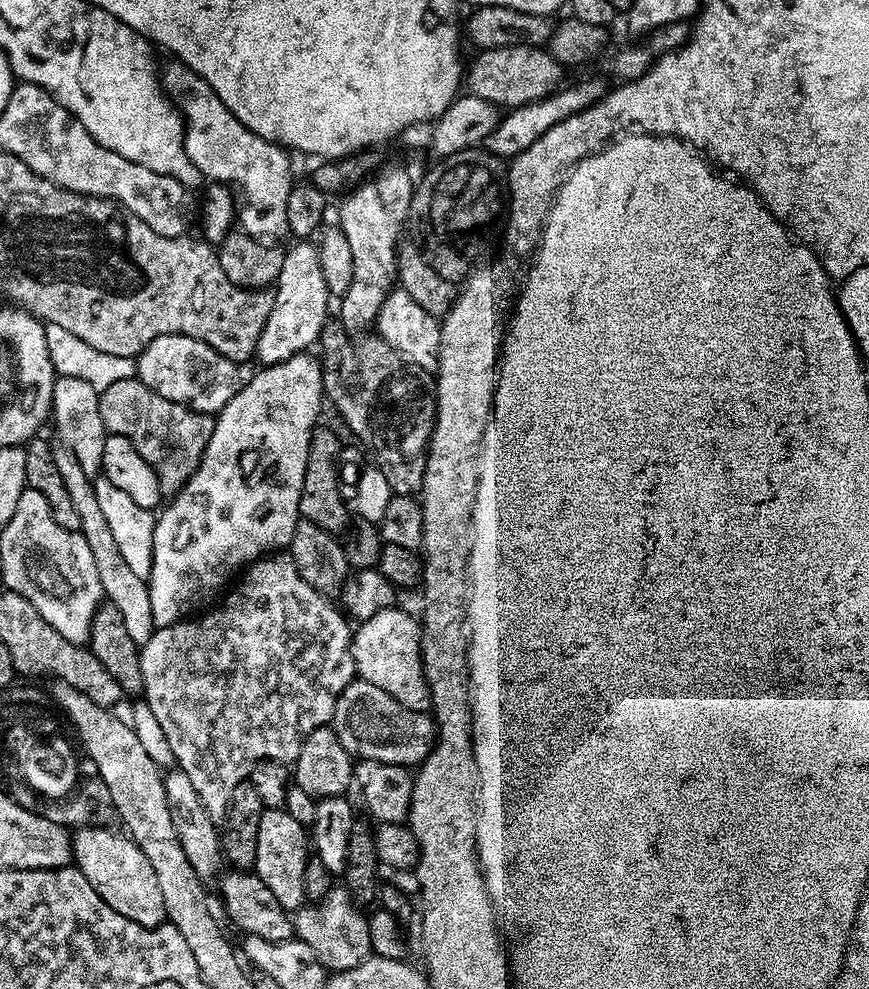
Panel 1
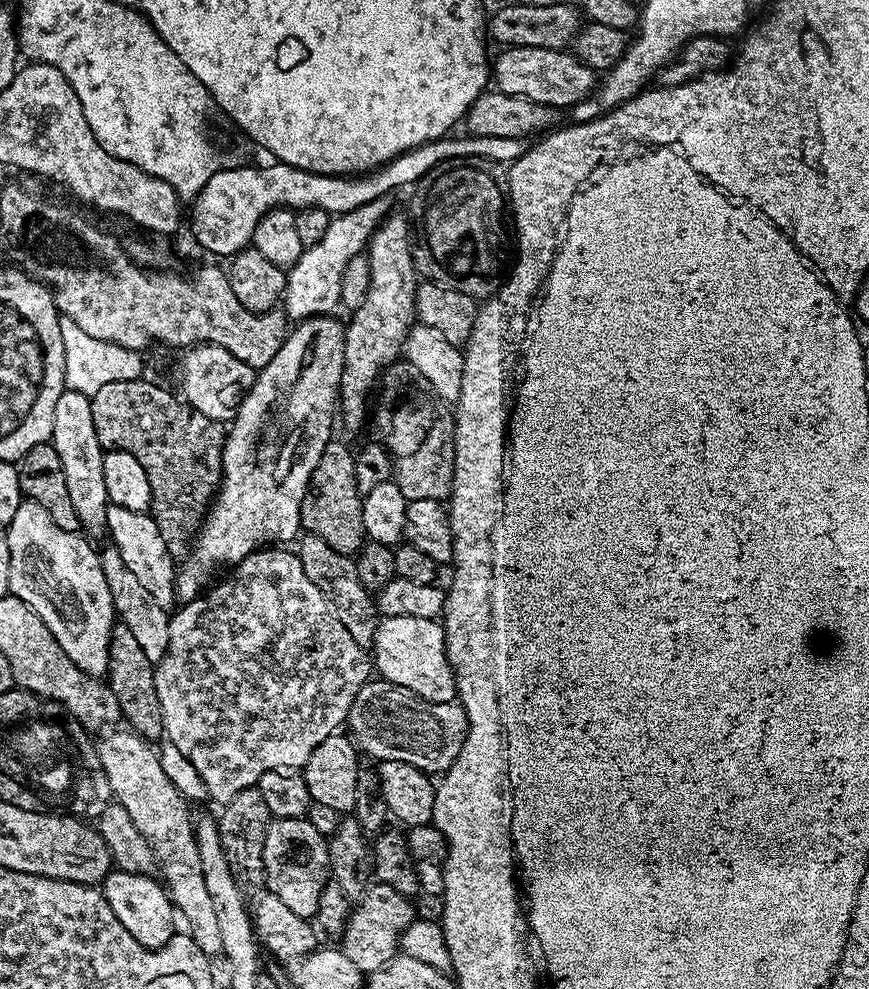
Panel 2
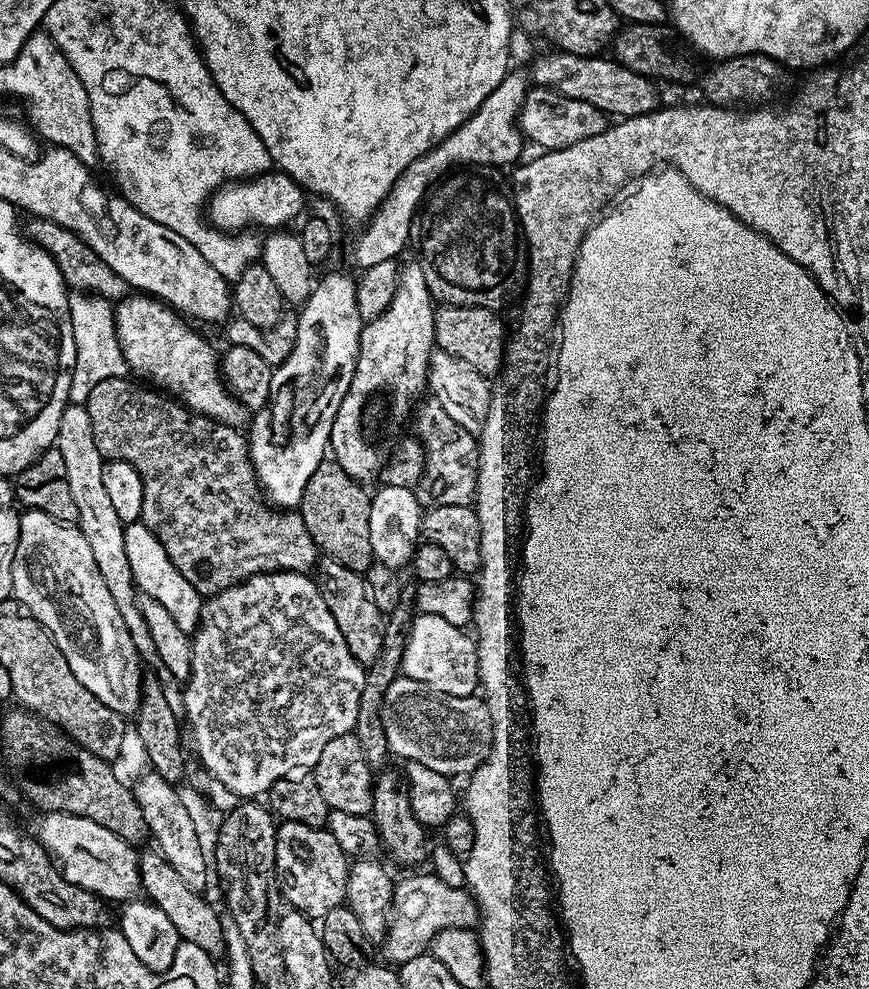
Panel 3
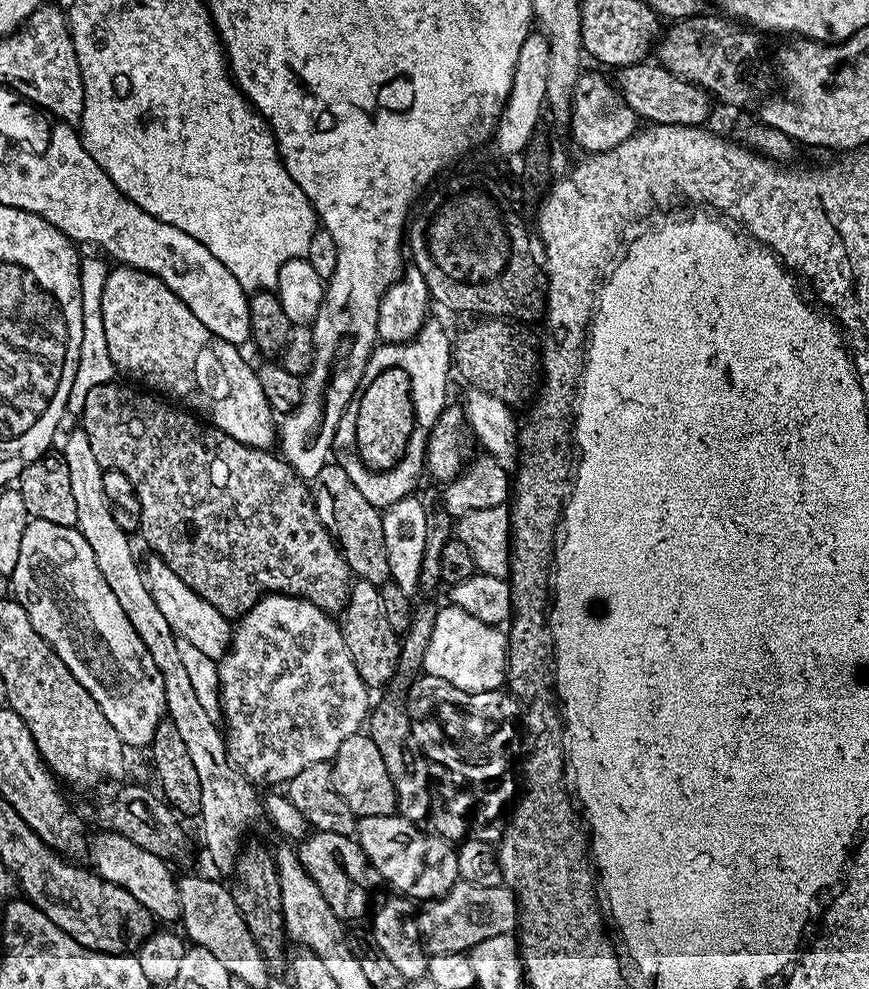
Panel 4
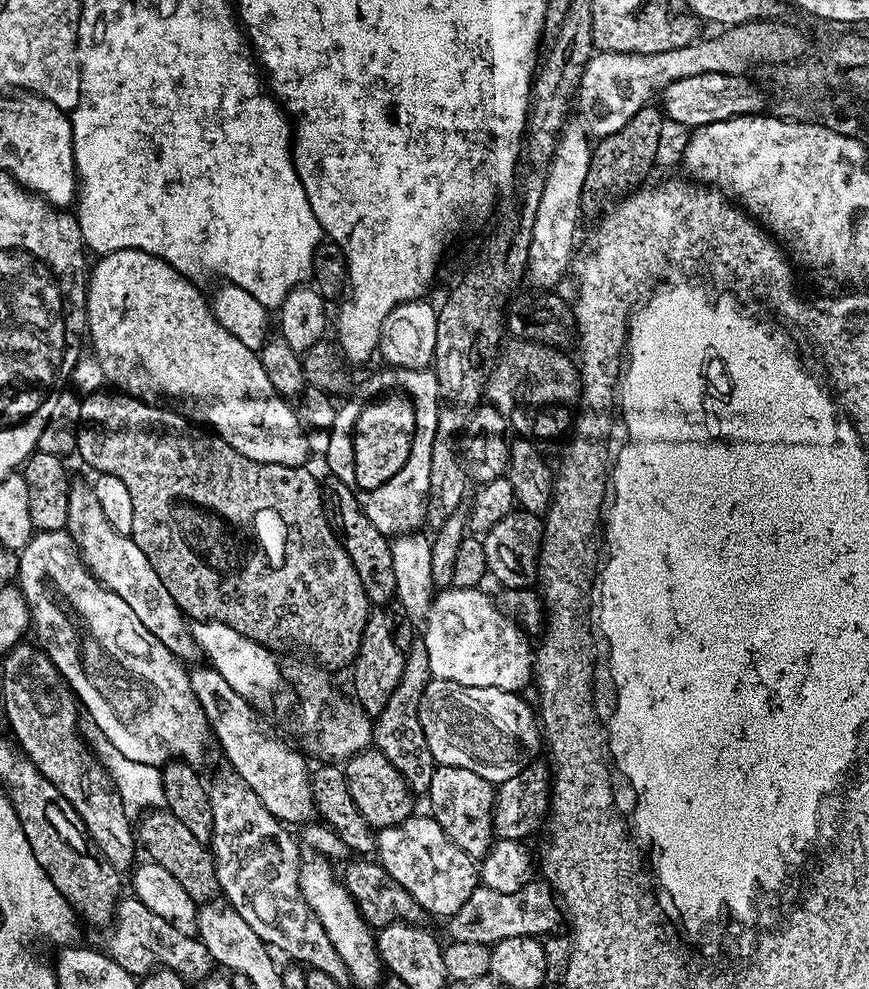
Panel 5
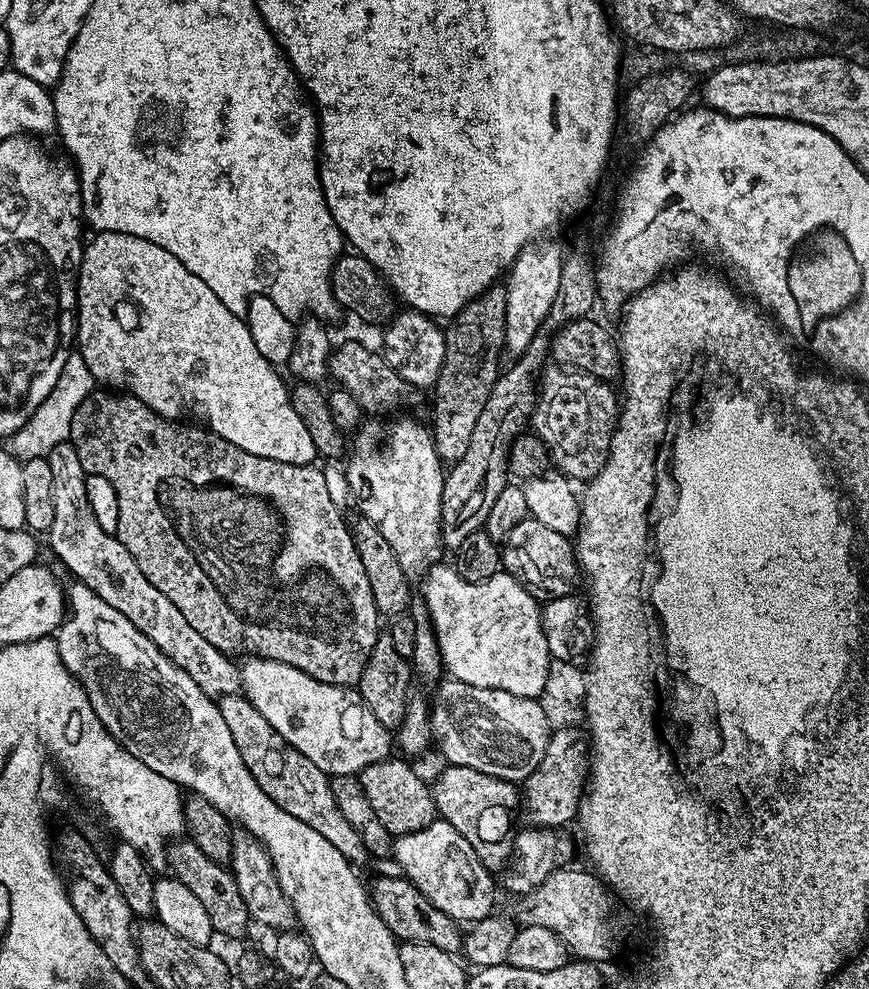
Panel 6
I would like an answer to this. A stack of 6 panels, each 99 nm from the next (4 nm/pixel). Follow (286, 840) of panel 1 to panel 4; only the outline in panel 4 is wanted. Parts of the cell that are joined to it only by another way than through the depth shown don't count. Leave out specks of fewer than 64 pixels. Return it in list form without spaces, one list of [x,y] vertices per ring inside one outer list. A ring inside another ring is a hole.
[[[313,831],[299,841],[298,855],[301,866],[316,883],[318,890],[322,890],[322,898],[326,900],[330,910],[334,910],[338,919],[351,922],[359,916],[369,915],[368,887],[378,875],[352,836]]]

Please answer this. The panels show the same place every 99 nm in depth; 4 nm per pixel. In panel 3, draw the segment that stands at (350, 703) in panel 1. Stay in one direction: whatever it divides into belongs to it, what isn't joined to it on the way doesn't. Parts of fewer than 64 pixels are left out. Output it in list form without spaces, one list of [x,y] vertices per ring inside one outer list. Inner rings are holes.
[[[400,674],[384,694],[381,708],[381,722],[391,755],[395,754],[403,761],[419,762],[430,770],[435,770],[449,778],[456,774],[469,775],[475,772],[488,759],[494,746],[496,726],[494,714],[489,710],[486,700],[477,695],[448,695],[434,690],[428,683],[418,682],[406,675]]]

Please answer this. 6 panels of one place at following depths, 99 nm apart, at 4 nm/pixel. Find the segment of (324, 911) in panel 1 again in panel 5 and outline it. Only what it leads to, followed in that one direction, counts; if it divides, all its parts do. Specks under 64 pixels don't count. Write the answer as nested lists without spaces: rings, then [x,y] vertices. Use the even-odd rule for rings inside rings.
[[[536,883],[524,884],[514,890],[514,894],[497,892],[483,885],[477,887],[461,908],[447,919],[448,938],[451,941],[478,942],[489,946],[500,942],[502,938],[544,938],[547,932],[559,926],[560,920],[562,924],[562,908],[547,883]]]

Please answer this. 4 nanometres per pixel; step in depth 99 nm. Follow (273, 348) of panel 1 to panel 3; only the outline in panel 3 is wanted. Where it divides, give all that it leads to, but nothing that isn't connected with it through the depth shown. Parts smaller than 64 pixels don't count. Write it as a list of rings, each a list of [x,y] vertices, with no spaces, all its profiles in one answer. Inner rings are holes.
[[[516,70],[509,71],[503,82],[488,95],[482,106],[478,106],[476,113],[466,123],[455,128],[449,136],[442,138],[442,142],[438,142],[438,146],[422,154],[406,168],[398,182],[394,182],[390,194],[361,227],[365,228],[361,230],[360,237],[356,240],[356,249],[352,252],[352,260],[357,264],[357,269],[363,270],[378,262],[396,260],[399,252],[409,247],[412,220],[425,196],[440,181],[441,176],[447,176],[450,170],[469,164],[491,164],[507,168],[523,157],[526,140],[519,128],[518,119],[529,89],[530,84],[525,75],[523,77]]]

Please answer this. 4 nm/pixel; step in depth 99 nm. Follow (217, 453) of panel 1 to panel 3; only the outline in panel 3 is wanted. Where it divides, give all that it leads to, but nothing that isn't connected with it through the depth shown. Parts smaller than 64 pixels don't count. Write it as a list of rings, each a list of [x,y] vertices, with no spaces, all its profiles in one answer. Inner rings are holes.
[[[332,276],[321,284],[319,281],[319,284],[313,287],[311,296],[299,309],[296,316],[294,350],[290,350],[290,358],[286,358],[286,362],[275,365],[271,399],[266,410],[255,413],[254,423],[251,425],[252,436],[250,432],[248,440],[248,454],[252,457],[252,469],[256,472],[259,487],[263,495],[281,509],[292,510],[299,505],[310,476],[326,458],[338,406],[342,406],[342,398],[346,398],[346,390],[350,390],[350,382],[358,366],[360,335],[365,323],[358,314],[356,280],[353,277]]]

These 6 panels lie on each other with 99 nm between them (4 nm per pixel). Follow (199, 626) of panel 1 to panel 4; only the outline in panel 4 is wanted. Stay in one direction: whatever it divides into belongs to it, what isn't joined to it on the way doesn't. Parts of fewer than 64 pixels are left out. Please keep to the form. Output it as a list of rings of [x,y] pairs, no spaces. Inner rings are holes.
[[[272,592],[266,594],[260,598],[254,607],[239,617],[233,629],[232,642],[224,656],[221,657],[217,669],[220,682],[221,715],[228,728],[227,732],[225,726],[225,746],[228,750],[228,759],[248,780],[257,785],[264,783],[278,784],[280,782],[282,784],[291,780],[299,771],[315,764],[315,762],[331,761],[337,753],[339,744],[350,735],[359,733],[359,730],[365,725],[372,708],[372,701],[370,702],[368,696],[370,690],[362,682],[361,675],[358,674],[357,667],[354,666],[353,659],[350,658],[339,625],[331,618],[329,613],[324,612],[320,607],[316,607],[310,601],[289,593]]]

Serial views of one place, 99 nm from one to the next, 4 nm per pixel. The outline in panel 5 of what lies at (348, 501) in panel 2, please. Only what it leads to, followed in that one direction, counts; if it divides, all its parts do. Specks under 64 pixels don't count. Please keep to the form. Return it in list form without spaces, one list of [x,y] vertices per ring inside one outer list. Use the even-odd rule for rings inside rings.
[[[333,476],[328,480],[328,484],[326,482],[324,486],[324,492],[328,499],[328,513],[333,527],[338,533],[344,549],[350,555],[350,560],[354,565],[354,570],[358,573],[358,578],[361,579],[362,588],[367,594],[369,603],[374,606],[386,606],[395,599],[397,586],[391,543],[370,522],[361,508],[353,487]]]

